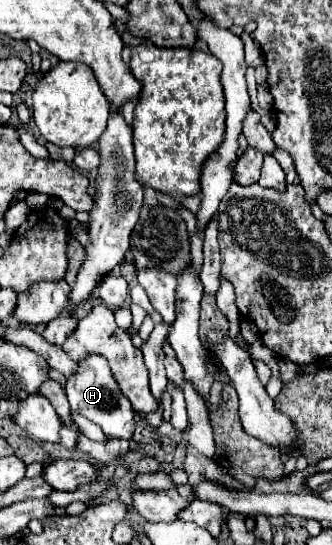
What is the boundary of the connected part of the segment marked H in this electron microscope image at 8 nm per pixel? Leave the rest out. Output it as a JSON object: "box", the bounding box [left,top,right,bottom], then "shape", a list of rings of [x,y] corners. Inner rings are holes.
{"box":[66,355,134,439],"shape":[[[86,355],[82,363],[78,363],[78,369],[74,371],[74,375],[66,379],[66,395],[68,395],[72,411],[100,425],[108,437],[132,439],[134,409],[130,405],[130,399],[126,399],[122,391],[118,391],[118,383],[114,383],[110,365],[106,363],[106,359],[102,359],[102,355]]]}

